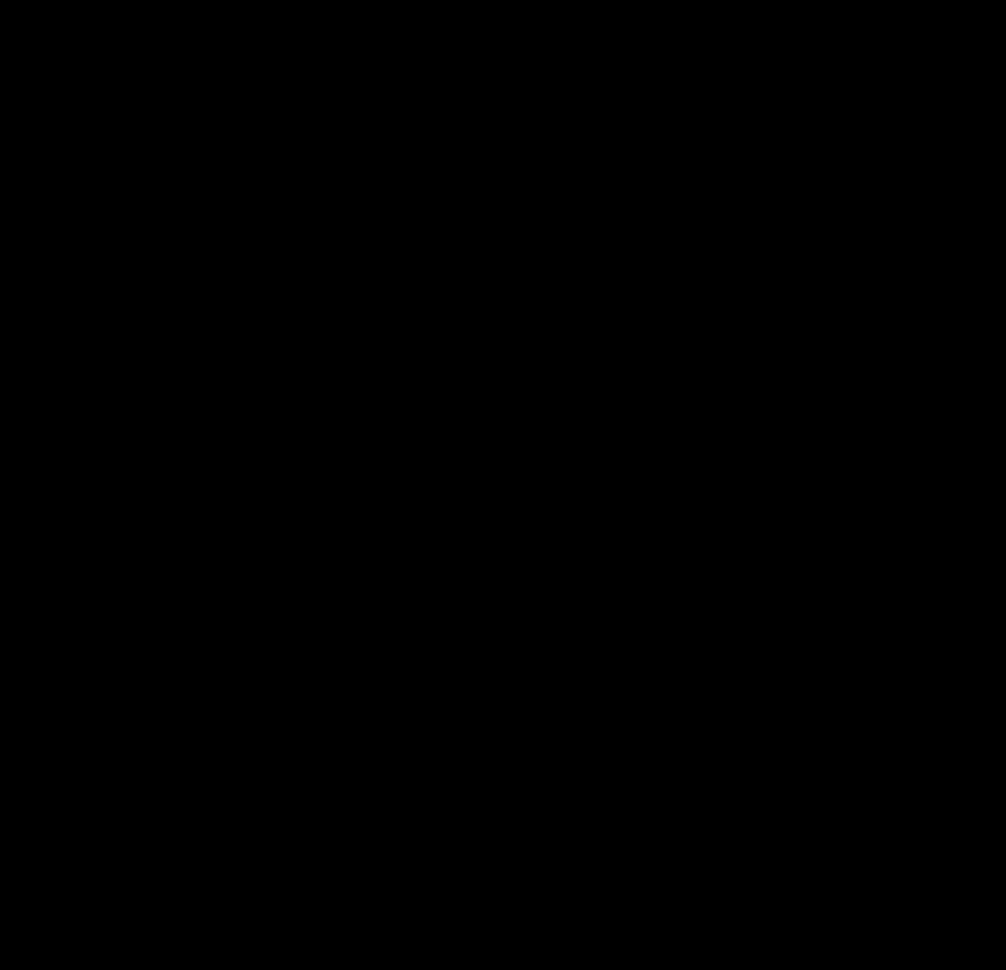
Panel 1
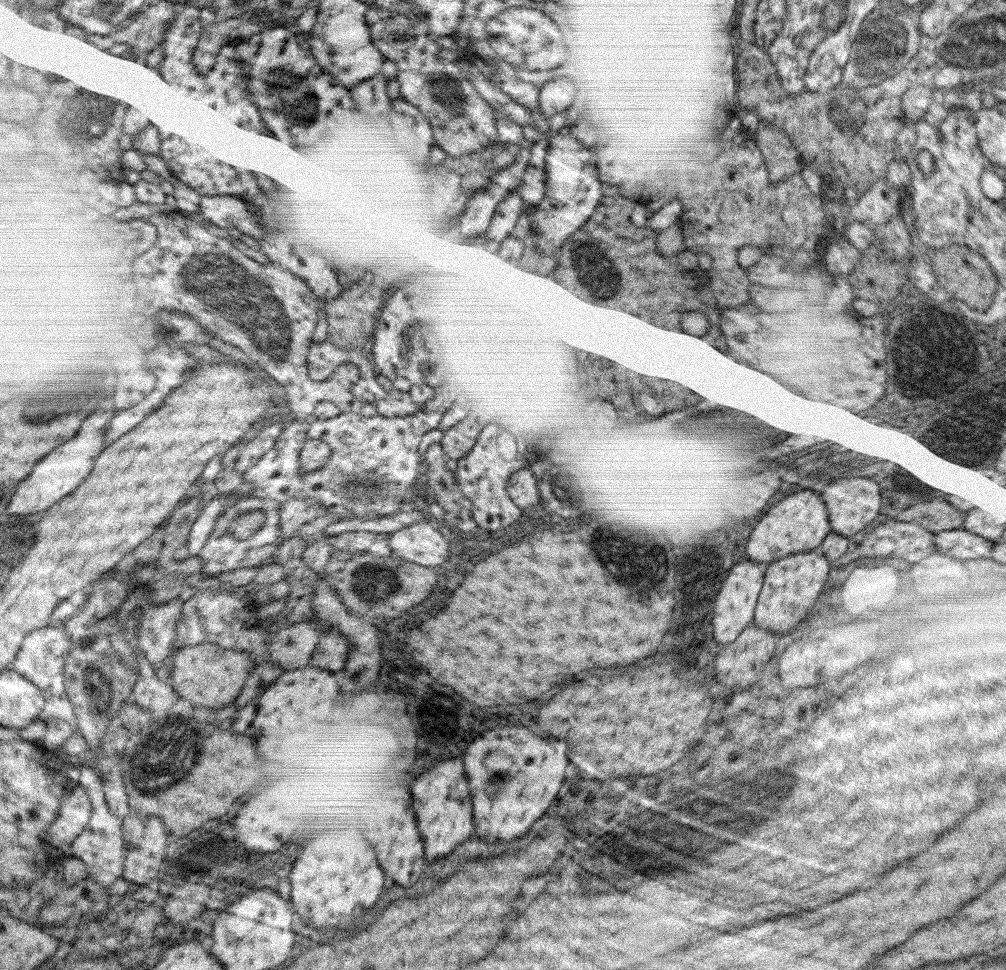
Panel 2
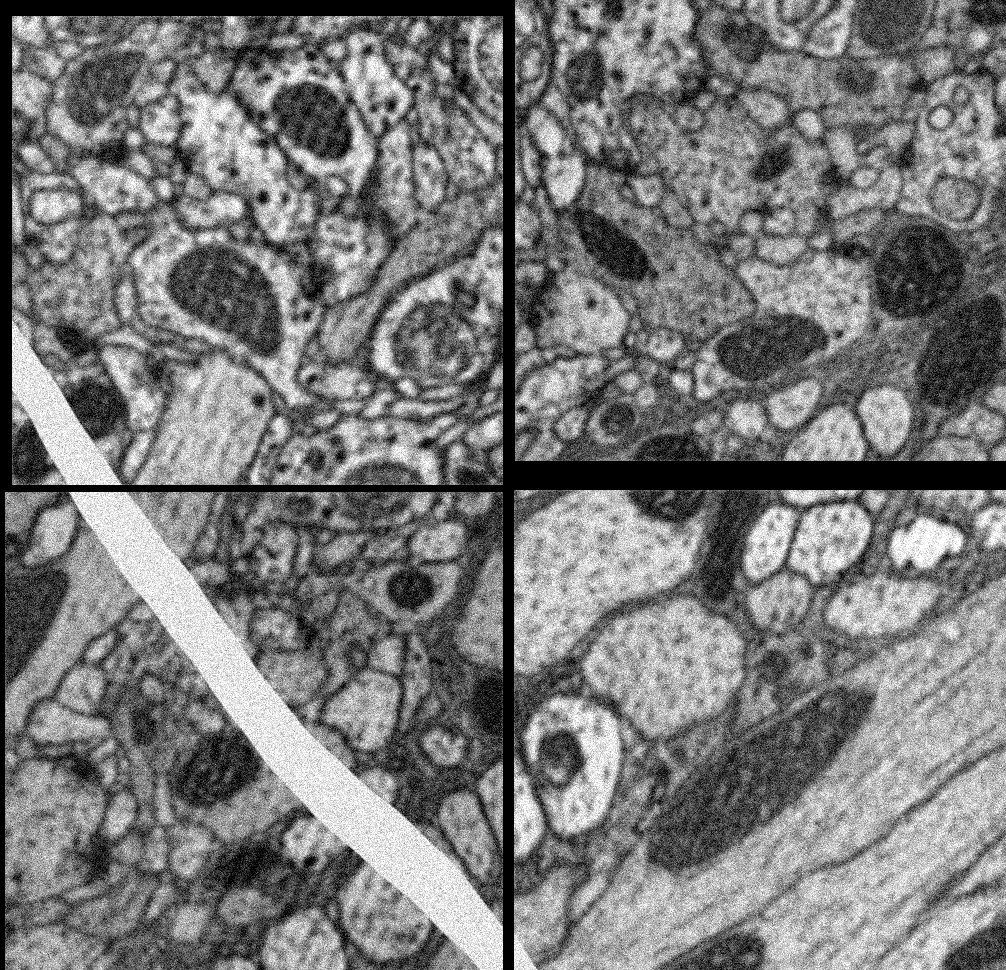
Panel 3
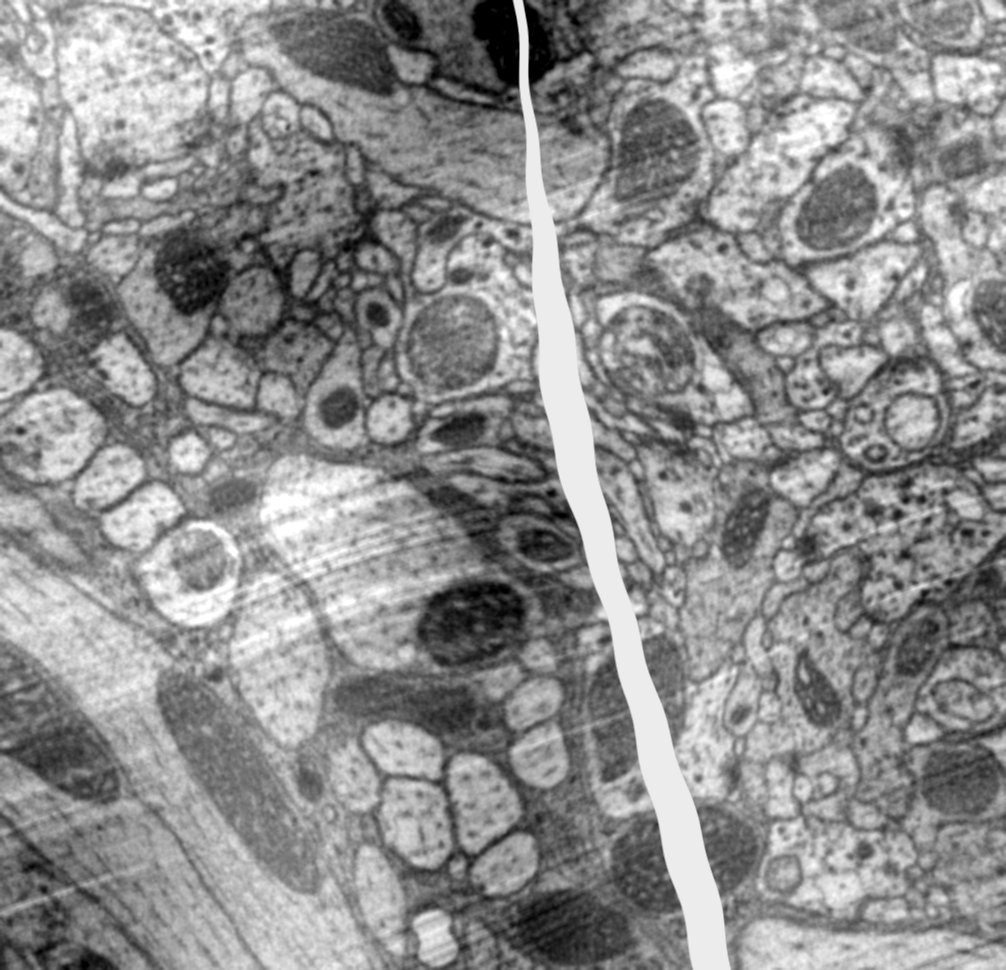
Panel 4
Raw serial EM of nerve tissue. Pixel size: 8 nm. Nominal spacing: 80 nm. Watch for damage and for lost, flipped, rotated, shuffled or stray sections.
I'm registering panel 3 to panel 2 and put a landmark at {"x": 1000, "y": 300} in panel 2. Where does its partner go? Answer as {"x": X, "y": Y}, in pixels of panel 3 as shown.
{"x": 984, "y": 217}

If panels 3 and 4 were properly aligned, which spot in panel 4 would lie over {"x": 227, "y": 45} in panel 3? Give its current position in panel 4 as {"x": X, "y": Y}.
{"x": 909, "y": 127}

